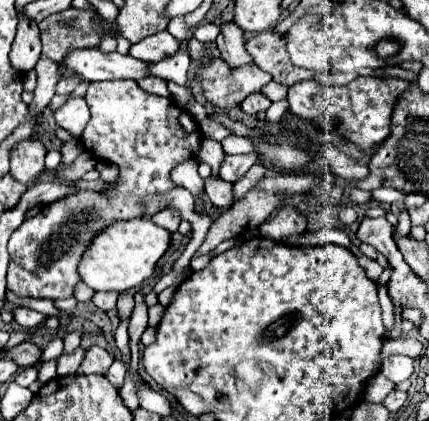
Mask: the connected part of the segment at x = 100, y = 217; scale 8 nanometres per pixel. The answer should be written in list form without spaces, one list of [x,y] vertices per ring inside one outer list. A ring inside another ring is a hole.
[[[114,80],[102,84],[90,84],[86,92],[86,102],[90,106],[92,118],[82,134],[84,148],[96,158],[106,160],[118,166],[118,178],[108,184],[106,190],[80,190],[66,198],[60,198],[52,204],[46,204],[34,218],[26,218],[18,230],[10,236],[8,250],[10,250],[10,268],[8,268],[8,288],[18,296],[34,296],[34,298],[70,298],[74,294],[74,286],[80,282],[78,276],[78,260],[82,260],[82,252],[98,232],[108,228],[118,220],[134,220],[144,216],[142,198],[152,194],[164,194],[176,184],[170,178],[174,166],[186,160],[194,160],[200,164],[198,152],[202,148],[202,134],[198,122],[186,112],[180,110],[170,98],[154,96],[144,92],[134,80]],[[112,192],[120,192],[120,200],[110,198]]]

